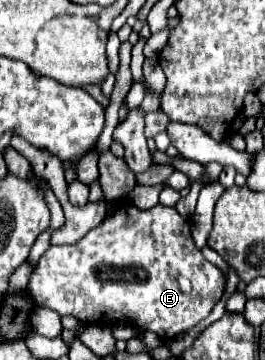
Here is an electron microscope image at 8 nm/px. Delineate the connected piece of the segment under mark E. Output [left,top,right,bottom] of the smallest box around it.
[27,205,225,341]

